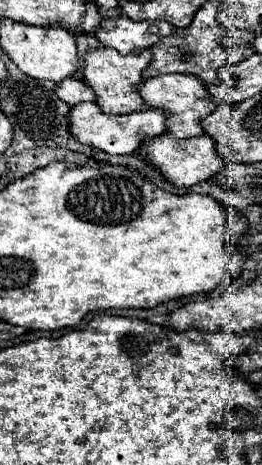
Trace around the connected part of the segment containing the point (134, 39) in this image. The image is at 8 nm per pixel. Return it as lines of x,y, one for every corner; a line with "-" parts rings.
118,16
104,18
94,30
94,36
102,46
110,46
120,54
128,54
132,50
152,48
158,40
170,36
172,32
174,28
168,22
134,22
128,16

